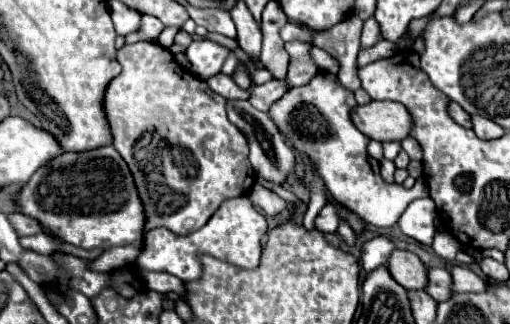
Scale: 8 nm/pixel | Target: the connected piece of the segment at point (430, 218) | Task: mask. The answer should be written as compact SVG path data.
M430 197L416 199L406 207L402 217L398 219L398 227L402 229L404 235L408 235L424 245L430 245L432 237L436 233L436 229L434 229L436 215L438 215L438 211Z

